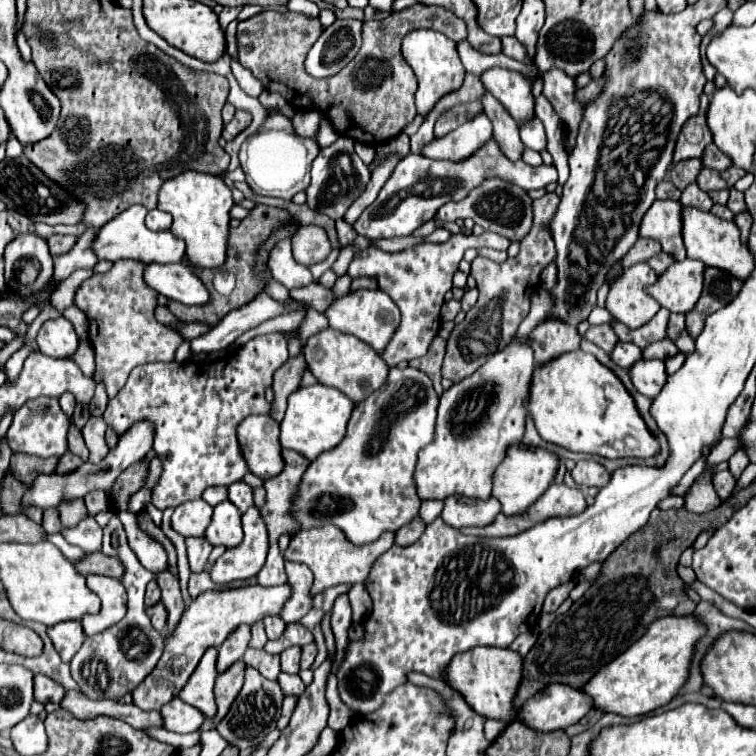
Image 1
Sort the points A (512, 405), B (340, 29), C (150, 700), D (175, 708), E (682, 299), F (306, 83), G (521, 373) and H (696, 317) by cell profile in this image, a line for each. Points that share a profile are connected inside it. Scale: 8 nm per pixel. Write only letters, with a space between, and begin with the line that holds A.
A G
B
C
D
E
F
H

